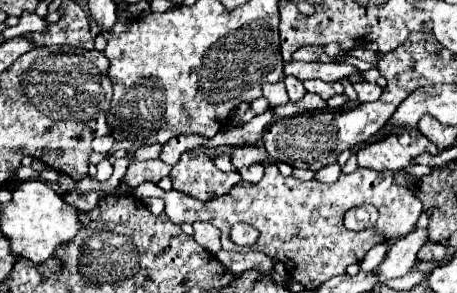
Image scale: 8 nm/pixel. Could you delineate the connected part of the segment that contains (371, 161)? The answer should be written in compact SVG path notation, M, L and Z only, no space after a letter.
M402 129L390 133L382 141L362 147L356 157L360 167L374 171L402 171L408 165L414 165L416 157L422 153L437 155L440 153L418 129Z

